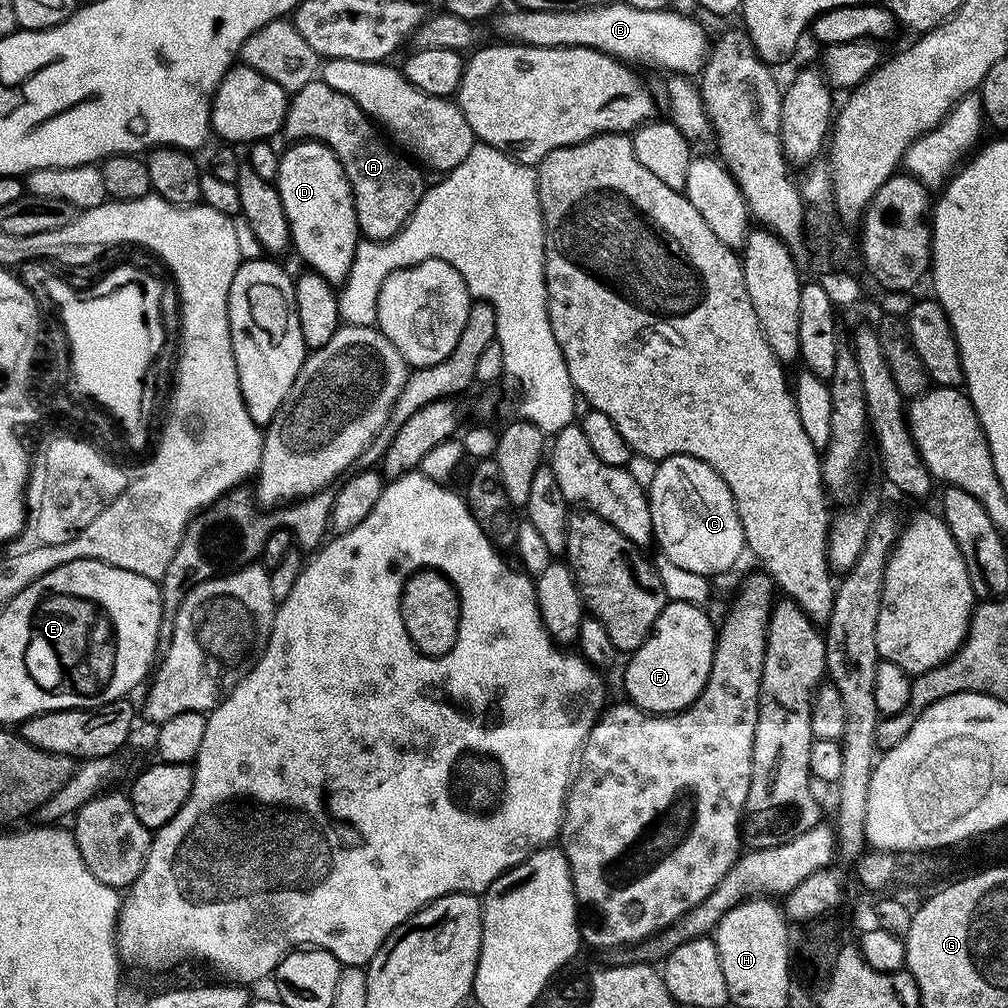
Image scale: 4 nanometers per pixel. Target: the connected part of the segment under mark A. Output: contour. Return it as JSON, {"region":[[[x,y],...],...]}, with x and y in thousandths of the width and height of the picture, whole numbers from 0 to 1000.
{"region":[[[319,78],[304,81],[300,89],[289,92],[280,131],[287,135],[287,140],[313,139],[331,149],[349,186],[355,224],[362,238],[391,236],[391,232],[399,229],[407,212],[411,212],[415,200],[421,194],[422,172],[382,138],[378,128],[349,97],[335,93],[335,89],[323,85]]]}

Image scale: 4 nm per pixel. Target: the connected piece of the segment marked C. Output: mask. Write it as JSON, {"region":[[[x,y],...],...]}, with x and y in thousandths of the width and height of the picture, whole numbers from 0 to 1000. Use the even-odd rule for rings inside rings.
{"region":[[[666,452],[654,457],[651,461],[649,478],[642,484],[645,514],[647,515],[647,531],[654,551],[665,554],[669,562],[677,562],[677,565],[685,565],[699,573],[707,573],[713,567],[726,563],[734,551],[739,551],[738,527],[732,514],[732,506],[728,502],[728,494],[724,490],[724,482],[712,474],[712,470],[700,458],[684,452]]]}

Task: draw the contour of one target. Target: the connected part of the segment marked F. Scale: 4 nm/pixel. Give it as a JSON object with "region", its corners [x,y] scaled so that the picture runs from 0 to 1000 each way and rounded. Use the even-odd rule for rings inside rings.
{"region":[[[664,595],[657,609],[653,609],[653,617],[649,617],[647,627],[637,637],[631,647],[622,652],[623,660],[619,663],[619,683],[623,686],[622,693],[632,702],[644,708],[666,708],[684,702],[692,692],[692,688],[700,681],[702,670],[706,664],[706,650],[710,644],[711,624],[706,623],[706,615],[698,608],[693,599]]]}

